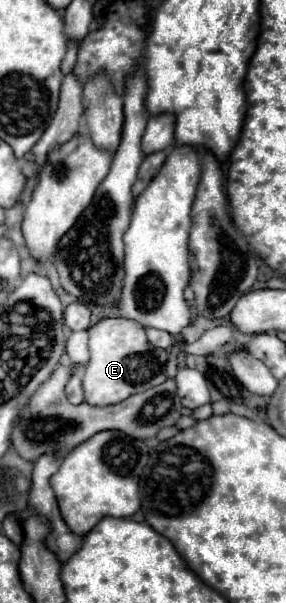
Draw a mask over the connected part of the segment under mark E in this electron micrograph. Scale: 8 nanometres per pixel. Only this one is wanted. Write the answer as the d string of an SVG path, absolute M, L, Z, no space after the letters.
M105 318L97 322L95 326L89 328L89 352L91 358L85 366L83 374L83 390L85 390L85 402L93 406L109 406L109 404L119 404L121 400L133 396L135 392L145 392L157 384L163 384L167 376L163 378L163 366L167 364L169 350L155 348L145 334L145 328L137 324L135 320L125 320L125 318Z

